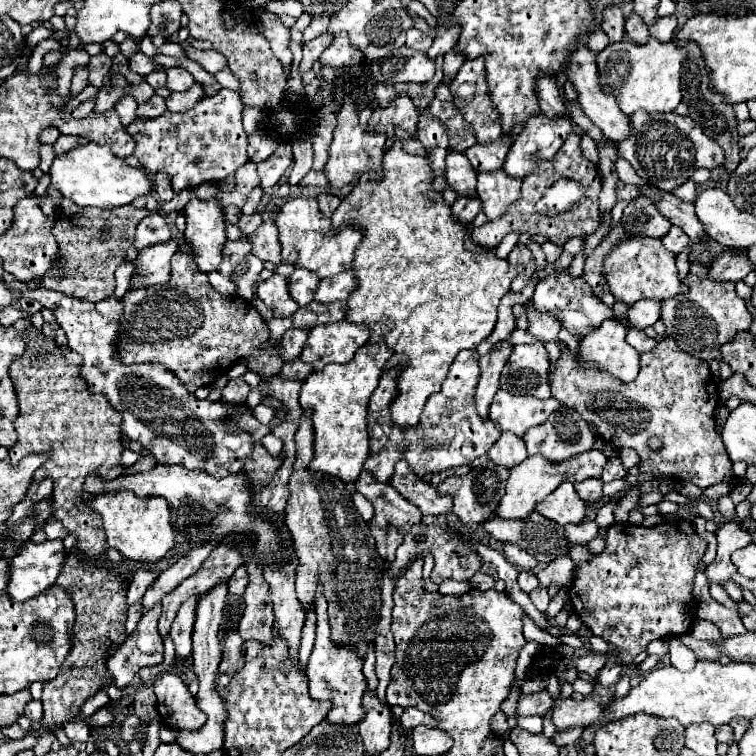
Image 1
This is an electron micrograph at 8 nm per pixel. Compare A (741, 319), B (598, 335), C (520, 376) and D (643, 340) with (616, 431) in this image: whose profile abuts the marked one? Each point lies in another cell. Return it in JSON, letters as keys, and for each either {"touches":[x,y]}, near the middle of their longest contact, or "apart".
{"A":{"touches":[685,352]},"B":{"touches":[609,373]},"C":{"touches":[549,381]},"D":{"touches":[649,350]}}

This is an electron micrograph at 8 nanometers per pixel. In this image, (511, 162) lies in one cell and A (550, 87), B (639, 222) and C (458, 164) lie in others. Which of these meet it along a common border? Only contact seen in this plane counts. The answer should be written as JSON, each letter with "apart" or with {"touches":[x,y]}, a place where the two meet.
{"A":{"touches":[553,119]},"B":"apart","C":"apart"}

